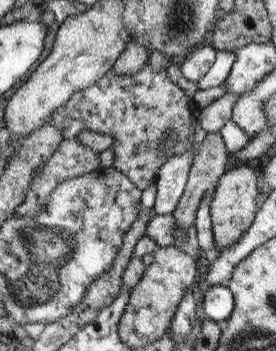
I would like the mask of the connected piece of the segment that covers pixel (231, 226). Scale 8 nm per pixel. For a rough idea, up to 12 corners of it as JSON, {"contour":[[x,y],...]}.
{"contour":[[256,163],[226,169],[212,189],[216,249],[230,247],[258,211]]}

